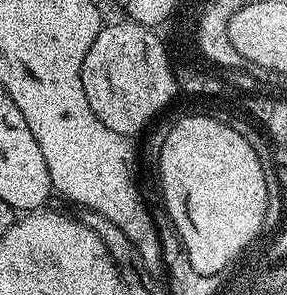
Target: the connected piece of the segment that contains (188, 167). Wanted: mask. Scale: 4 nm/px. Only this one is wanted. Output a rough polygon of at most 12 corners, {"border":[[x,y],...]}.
{"border":[[184,122],[163,201],[210,277],[265,229],[260,150]]}

